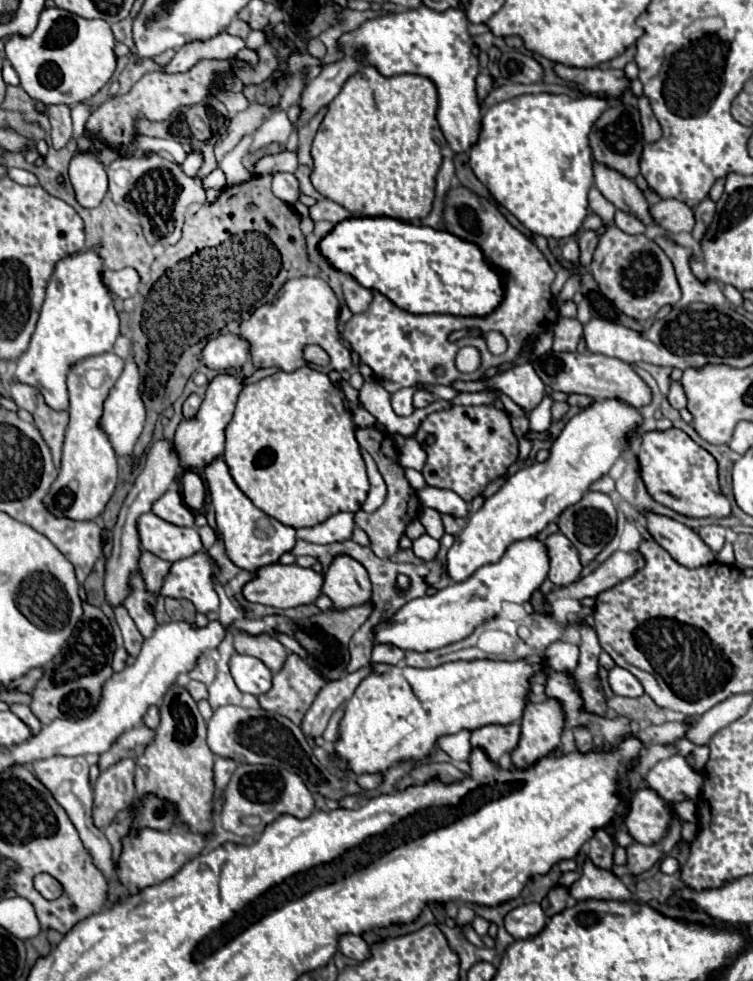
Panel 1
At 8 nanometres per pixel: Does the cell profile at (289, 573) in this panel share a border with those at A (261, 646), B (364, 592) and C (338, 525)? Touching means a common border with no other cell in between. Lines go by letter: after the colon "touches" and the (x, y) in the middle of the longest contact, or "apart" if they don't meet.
A: apart
B: touches (323, 582)
C: apart

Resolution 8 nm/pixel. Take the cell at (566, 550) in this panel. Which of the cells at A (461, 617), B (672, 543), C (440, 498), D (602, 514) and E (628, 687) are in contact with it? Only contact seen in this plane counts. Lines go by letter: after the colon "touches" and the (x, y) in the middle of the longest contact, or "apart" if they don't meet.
A: touches (547, 557)
B: apart
C: apart
D: touches (573, 545)
E: apart

